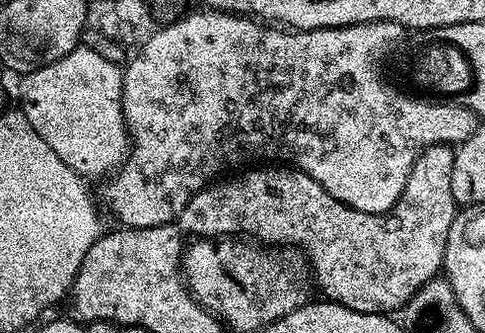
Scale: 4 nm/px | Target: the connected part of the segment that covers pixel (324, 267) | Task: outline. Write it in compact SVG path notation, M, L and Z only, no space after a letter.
M435 144L424 149L420 153L418 159L413 166L413 170L409 174L409 182L405 182L405 190L401 194L401 198L395 204L392 211L386 215L378 216L377 214L365 214L361 210L353 210L353 206L349 206L345 202L341 202L337 198L333 198L333 194L329 194L325 190L325 186L318 184L313 178L309 178L309 174L298 170L290 170L291 172L251 172L255 170L247 170L236 180L224 179L222 182L212 182L207 187L202 188L193 199L185 206L181 217L181 225L187 232L195 232L199 238L254 238L256 241L262 242L268 246L294 246L307 257L313 280L316 285L323 287L323 292L328 301L333 304L340 304L349 310L357 310L358 312L381 312L384 314L398 313L409 302L409 298L413 298L413 294L417 294L417 290L421 290L421 286L425 286L425 282L436 279L440 275L443 266L443 255L445 254L445 246L449 238L449 226L453 226L457 205L453 198L452 191L452 175L453 164L455 158L455 148L450 144Z

